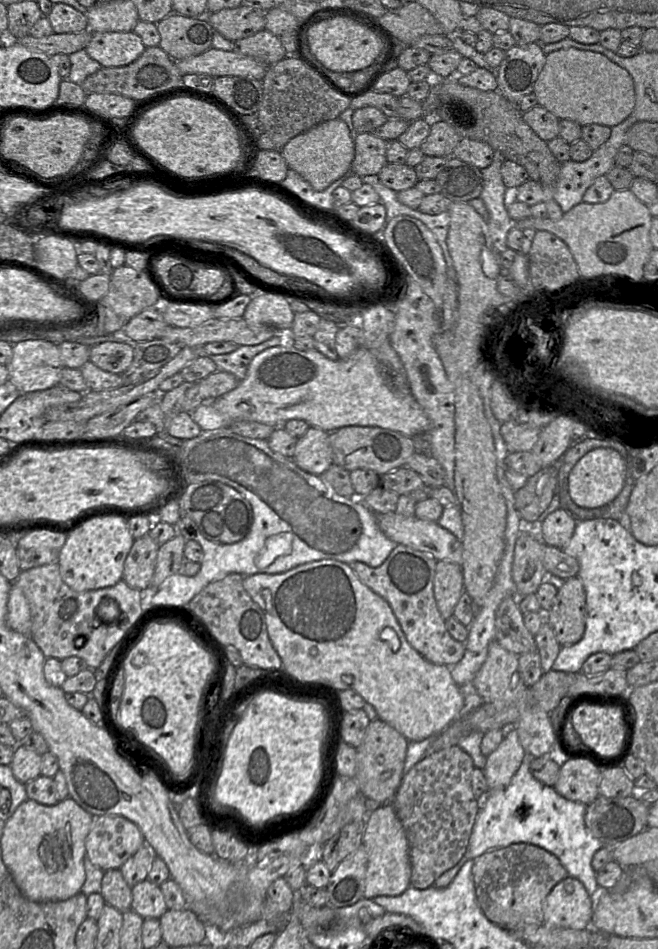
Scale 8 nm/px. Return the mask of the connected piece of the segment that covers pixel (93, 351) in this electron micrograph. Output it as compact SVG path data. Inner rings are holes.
M102 342L90 348L89 361L98 368L123 374L133 361L134 349L124 342Z

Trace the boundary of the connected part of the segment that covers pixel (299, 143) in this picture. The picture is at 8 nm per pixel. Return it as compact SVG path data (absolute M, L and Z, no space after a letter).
M340 118L322 122L292 138L281 150L289 169L300 174L316 191L324 191L332 183L351 172L355 155L354 136Z

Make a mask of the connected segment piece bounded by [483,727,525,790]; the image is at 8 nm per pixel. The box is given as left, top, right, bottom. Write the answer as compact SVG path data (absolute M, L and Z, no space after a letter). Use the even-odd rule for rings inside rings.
M509 727L499 746L486 757L484 776L489 790L500 790L511 782L525 756L516 731Z

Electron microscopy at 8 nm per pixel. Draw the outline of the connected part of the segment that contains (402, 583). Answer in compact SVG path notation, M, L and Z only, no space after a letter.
M398 544L378 567L362 562L349 564L359 579L382 597L391 607L408 643L427 661L453 666L465 652L465 643L456 641L448 632L433 593L436 560L430 555Z

